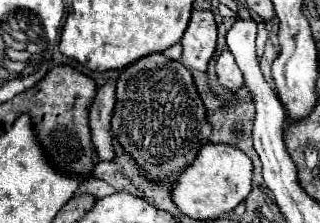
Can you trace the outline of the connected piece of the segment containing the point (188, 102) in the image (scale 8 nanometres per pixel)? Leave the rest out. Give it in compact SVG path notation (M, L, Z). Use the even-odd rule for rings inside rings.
M154 53L120 71L112 135L150 179L176 177L176 173L194 161L198 149L208 141L210 131L206 109L192 83L192 75L180 61L170 61L162 53Z

